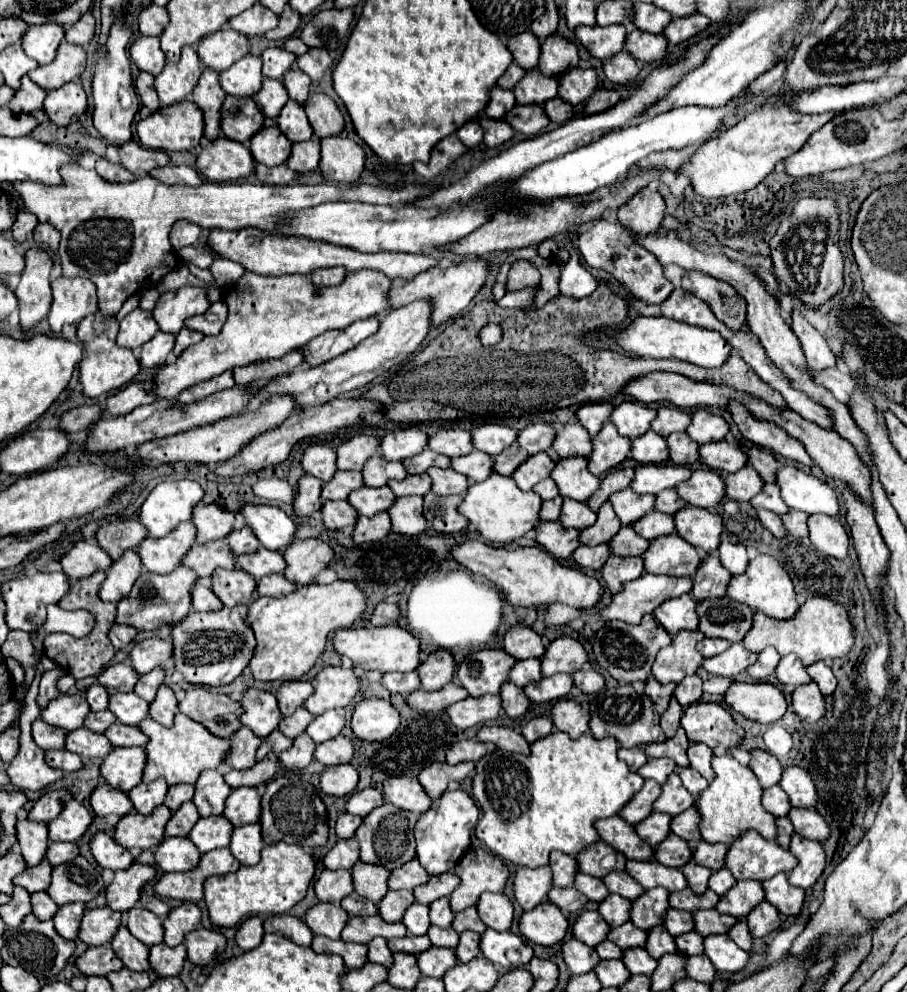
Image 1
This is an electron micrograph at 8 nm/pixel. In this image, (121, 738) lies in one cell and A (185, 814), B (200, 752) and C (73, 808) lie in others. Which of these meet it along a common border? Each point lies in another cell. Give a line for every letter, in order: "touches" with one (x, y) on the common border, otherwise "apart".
A: apart
B: touches (145, 734)
C: apart

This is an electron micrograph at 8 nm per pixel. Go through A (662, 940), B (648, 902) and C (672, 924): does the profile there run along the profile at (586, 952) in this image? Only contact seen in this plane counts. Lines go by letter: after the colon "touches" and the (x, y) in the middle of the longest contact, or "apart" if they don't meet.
A: apart
B: apart
C: apart

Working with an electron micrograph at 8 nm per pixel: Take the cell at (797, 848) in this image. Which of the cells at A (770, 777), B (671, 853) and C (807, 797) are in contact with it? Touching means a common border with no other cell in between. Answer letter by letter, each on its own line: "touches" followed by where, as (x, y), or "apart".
A: apart
B: apart
C: apart

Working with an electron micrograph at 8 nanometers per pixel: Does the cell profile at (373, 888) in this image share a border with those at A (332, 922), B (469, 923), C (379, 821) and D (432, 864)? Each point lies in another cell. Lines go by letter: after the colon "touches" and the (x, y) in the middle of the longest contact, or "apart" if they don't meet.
A: apart
B: apart
C: touches (377, 864)
D: apart

